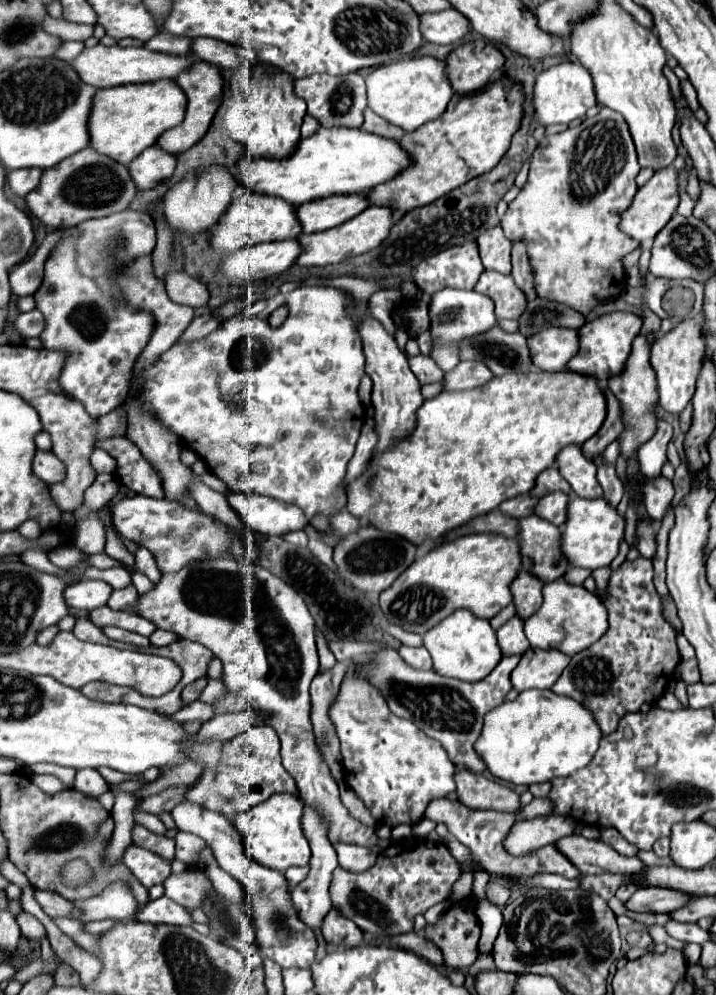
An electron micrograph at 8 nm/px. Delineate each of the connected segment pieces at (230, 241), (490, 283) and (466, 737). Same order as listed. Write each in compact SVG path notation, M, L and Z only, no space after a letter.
M246 192L226 209L226 215L222 215L218 225L210 233L212 233L212 247L222 253L230 253L266 241L296 239L302 233L302 227L296 217L296 205L280 197Z
M484 271L474 287L474 291L488 295L496 309L496 319L518 319L526 309L526 297L518 287L514 287L514 279L510 275L498 275L496 271Z
M384 649L374 655L370 681L388 699L388 705L394 711L394 715L412 721L428 737L440 741L454 765L466 767L470 773L480 775L484 773L486 765L482 763L482 759L478 759L474 751L474 743L482 731L484 715L496 709L498 705L502 705L504 697L512 689L510 673L518 665L518 661L520 661L518 655L508 655L498 663L498 667L486 679L478 683L468 683L468 681L442 677L434 669L418 671L406 665L404 659L398 655L398 651Z

